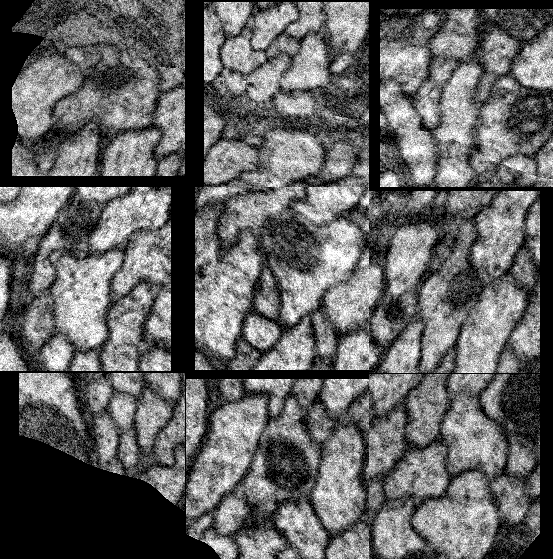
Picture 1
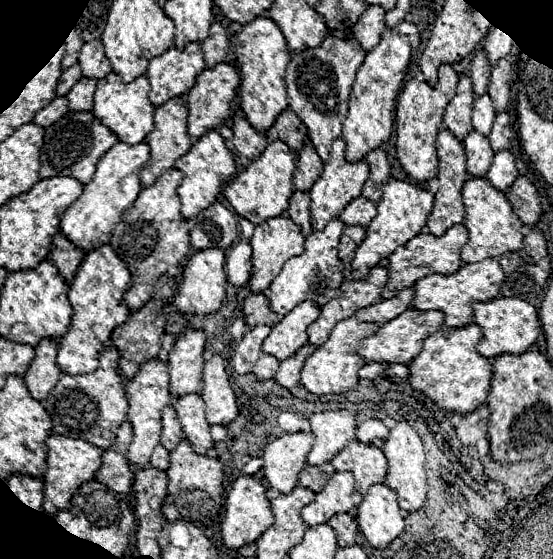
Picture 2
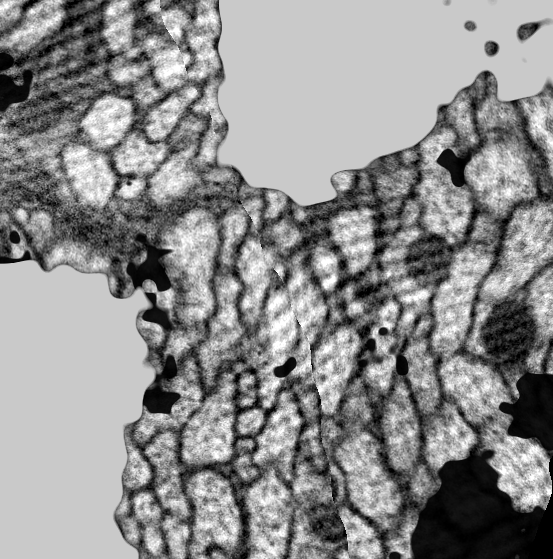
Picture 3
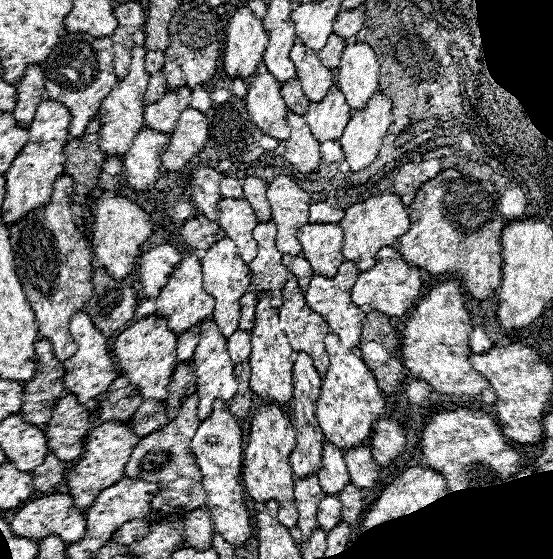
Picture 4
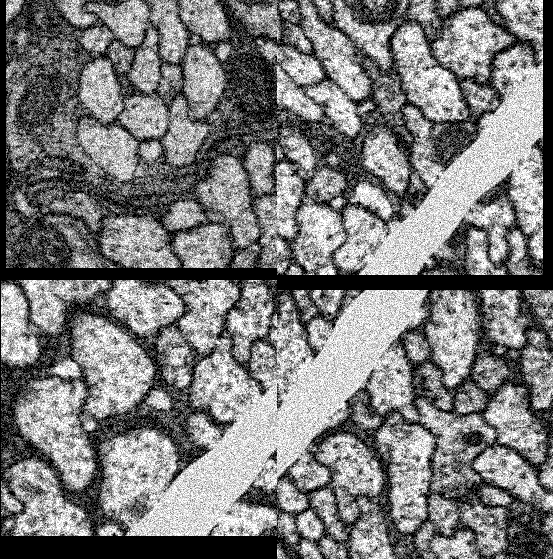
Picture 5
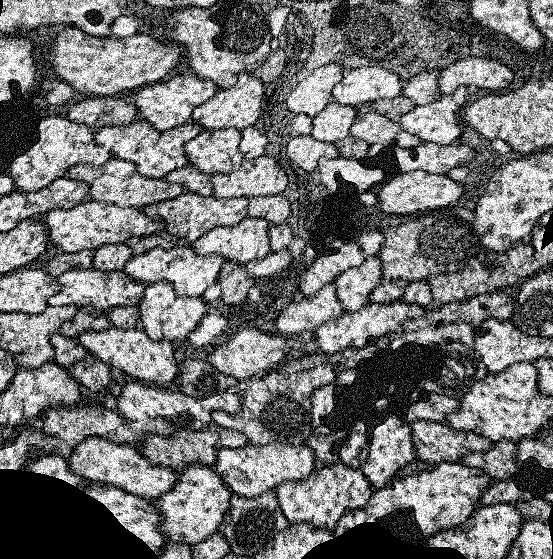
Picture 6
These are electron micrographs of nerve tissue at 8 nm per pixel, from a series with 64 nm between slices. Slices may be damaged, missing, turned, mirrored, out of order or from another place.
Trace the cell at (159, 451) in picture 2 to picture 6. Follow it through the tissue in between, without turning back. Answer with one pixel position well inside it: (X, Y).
(420, 294)

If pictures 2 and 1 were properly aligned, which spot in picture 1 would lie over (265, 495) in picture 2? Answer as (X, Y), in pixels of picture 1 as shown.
(327, 36)

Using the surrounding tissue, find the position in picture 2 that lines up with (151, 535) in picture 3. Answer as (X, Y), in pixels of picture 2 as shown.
(483, 115)

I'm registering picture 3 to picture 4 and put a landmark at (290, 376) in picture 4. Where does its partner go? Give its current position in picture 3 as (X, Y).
(183, 451)

